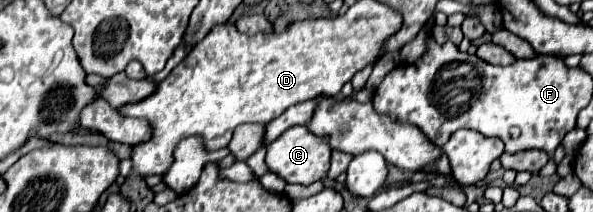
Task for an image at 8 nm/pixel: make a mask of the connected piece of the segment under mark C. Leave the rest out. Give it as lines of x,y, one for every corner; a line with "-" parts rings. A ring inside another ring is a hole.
295,125
293,129
287,129
285,133
281,133
281,137
277,141
271,141
267,145
265,161
269,165
269,171
283,177
287,183
309,185
313,181
327,177
331,151
333,149
329,149
329,137
313,137
313,133
309,133
307,125

